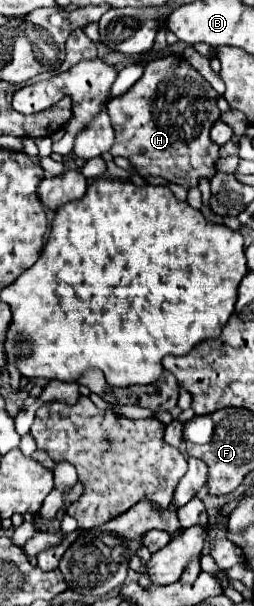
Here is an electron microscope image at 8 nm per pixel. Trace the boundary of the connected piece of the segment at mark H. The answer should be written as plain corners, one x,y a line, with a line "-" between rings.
165,56
149,62
139,82
135,82
133,88
123,96
111,100
107,104
107,110
111,116
111,126
115,130
115,144
109,152
113,156
129,158
139,176
161,176
167,182
179,184
183,188
197,186
201,178
209,180
215,176
219,146
209,138
209,130
221,116
221,110
217,108
217,92
183,56

